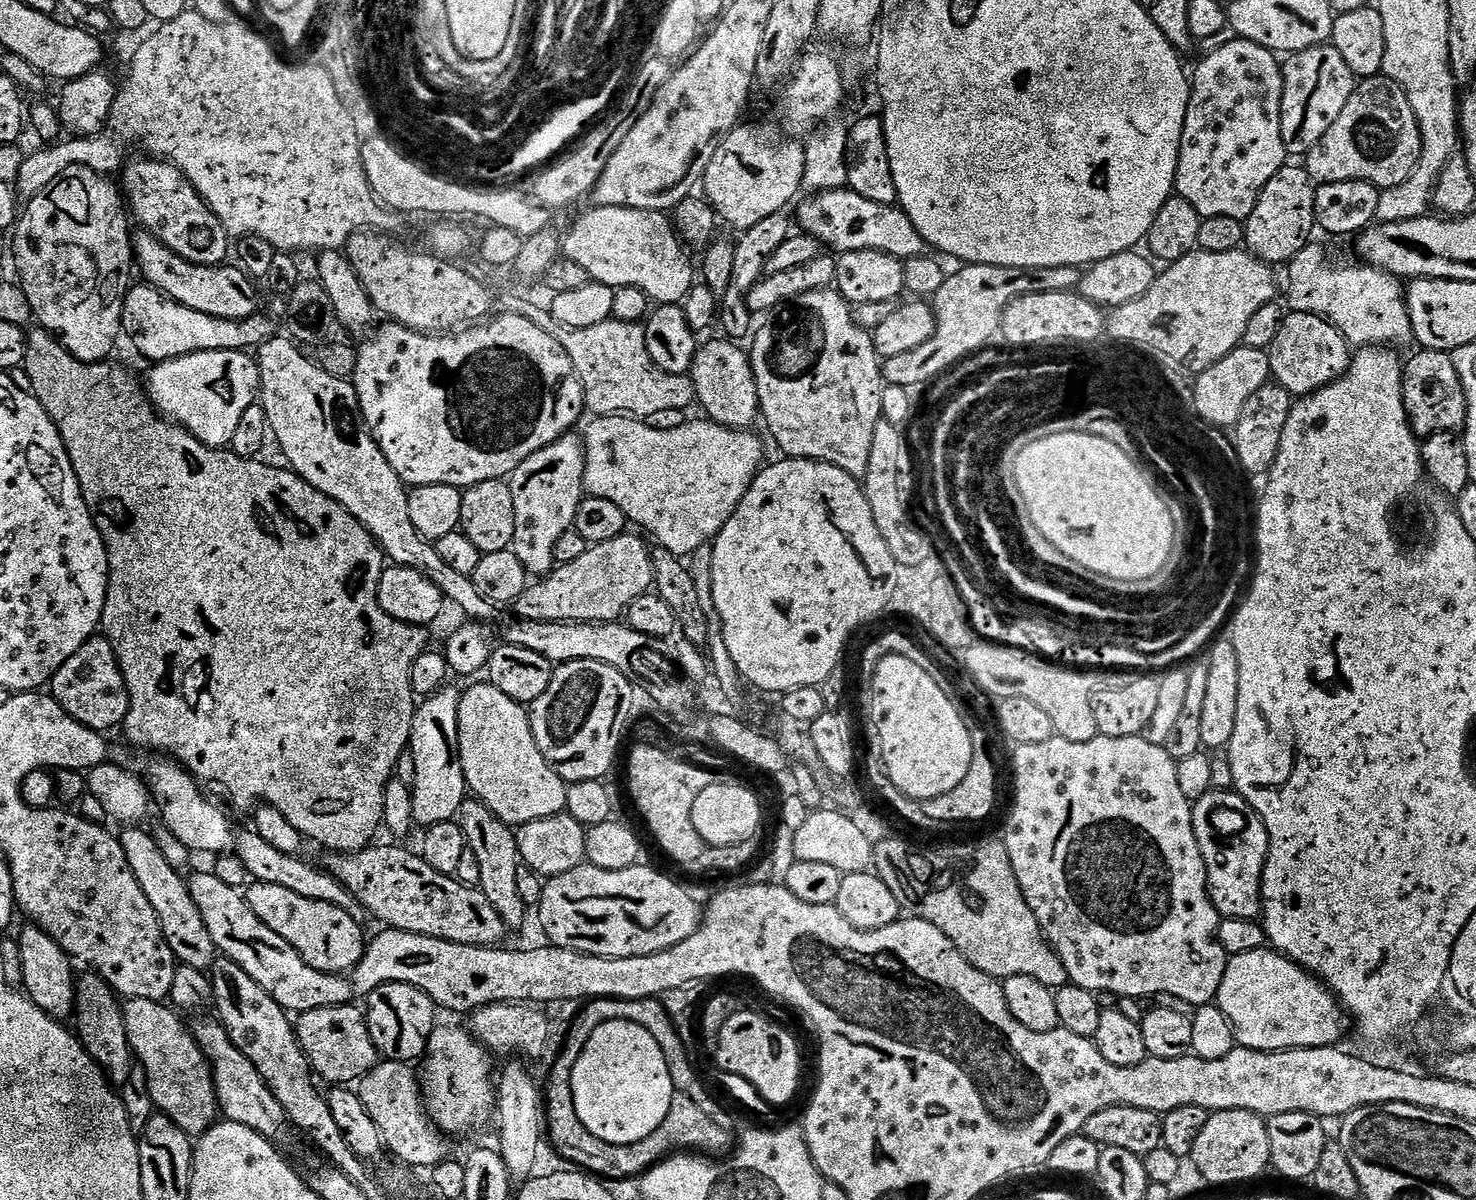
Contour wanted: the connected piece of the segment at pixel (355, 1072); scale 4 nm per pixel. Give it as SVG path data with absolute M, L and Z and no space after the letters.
M355 1003L343 1004L342 1006L326 1006L322 1010L306 1010L295 1017L294 1027L296 1029L296 1037L300 1040L300 1045L306 1054L309 1064L312 1066L313 1073L321 1081L324 1079L325 1085L355 1085L371 1068L376 1067L378 1063L378 1053L374 1042L370 1038L368 1017L365 1009L363 1007L356 1007Z

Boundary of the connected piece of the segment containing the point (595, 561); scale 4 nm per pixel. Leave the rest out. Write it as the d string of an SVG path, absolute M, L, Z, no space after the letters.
M625 534L610 542L602 542L588 547L582 558L575 562L561 564L554 571L533 583L524 591L523 599L532 603L531 615L538 620L565 622L564 620L584 620L585 625L615 624L627 613L634 601L649 595L653 587L652 548L647 539L639 540L633 534Z

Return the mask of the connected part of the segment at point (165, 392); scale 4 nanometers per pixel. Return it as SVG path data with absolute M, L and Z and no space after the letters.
M199 352L186 354L182 358L161 360L146 379L148 399L156 405L157 412L171 418L180 427L185 428L194 438L198 438L211 448L227 449L234 438L234 429L238 426L238 418L246 410L246 406L257 403L260 390L260 366L255 359L251 360L248 352Z

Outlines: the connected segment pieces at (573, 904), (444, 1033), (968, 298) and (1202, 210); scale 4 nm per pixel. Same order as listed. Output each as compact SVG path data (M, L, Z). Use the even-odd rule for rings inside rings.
M585 862L566 874L558 874L557 876L551 877L545 883L544 889L542 890L542 898L538 905L540 924L544 927L545 934L548 935L547 943L558 948L569 948L587 956L601 956L602 958L610 958L611 960L625 960L626 958L634 958L635 956L652 956L656 952L678 946L678 942L686 942L686 938L690 938L690 934L694 934L700 928L702 923L701 905L696 905L695 898L682 885L675 884L670 877L663 876L662 873L655 872L652 868L644 867L637 866L635 868L627 868L626 870L602 870L601 868L595 868L593 864Z
M437 1026L428 1039L428 1050L422 1060L422 1095L426 1101L426 1115L441 1133L449 1137L464 1136L475 1128L486 1127L491 1120L493 1123L496 1110L493 1053L467 1027L464 1028Z
M964 264L961 272L953 271L942 282L942 290L938 290L936 296L931 297L930 303L936 314L936 329L930 338L930 342L922 342L918 350L909 350L907 354L894 354L894 358L884 360L882 371L885 385L902 387L907 390L915 390L919 384L931 385L973 352L989 347L992 340L1000 332L1002 314L1006 314L1006 308L1010 302L1022 298L1026 294L1062 294L1063 292L1075 292L1080 287L1080 268L1074 266L1042 266L1041 268L1019 268L1018 266L994 266L993 264Z
M1231 38L1225 44L1217 43L1212 53L1201 62L1190 76L1192 93L1190 94L1190 106L1186 110L1186 122L1182 130L1182 142L1180 143L1180 153L1178 154L1178 170L1176 171L1176 187L1175 195L1186 198L1186 202L1190 202L1190 206L1194 206L1194 210L1198 210L1201 218L1209 216L1210 218L1238 218L1239 220L1247 220L1249 214L1254 210L1254 206L1258 202L1258 194L1262 194L1262 190L1266 186L1266 182L1270 182L1270 178L1274 178L1274 174L1278 174L1278 170L1282 170L1286 166L1289 159L1288 152L1284 148L1282 142L1282 94L1284 93L1284 69L1281 61L1275 52L1264 49L1260 45L1256 45L1252 41Z

